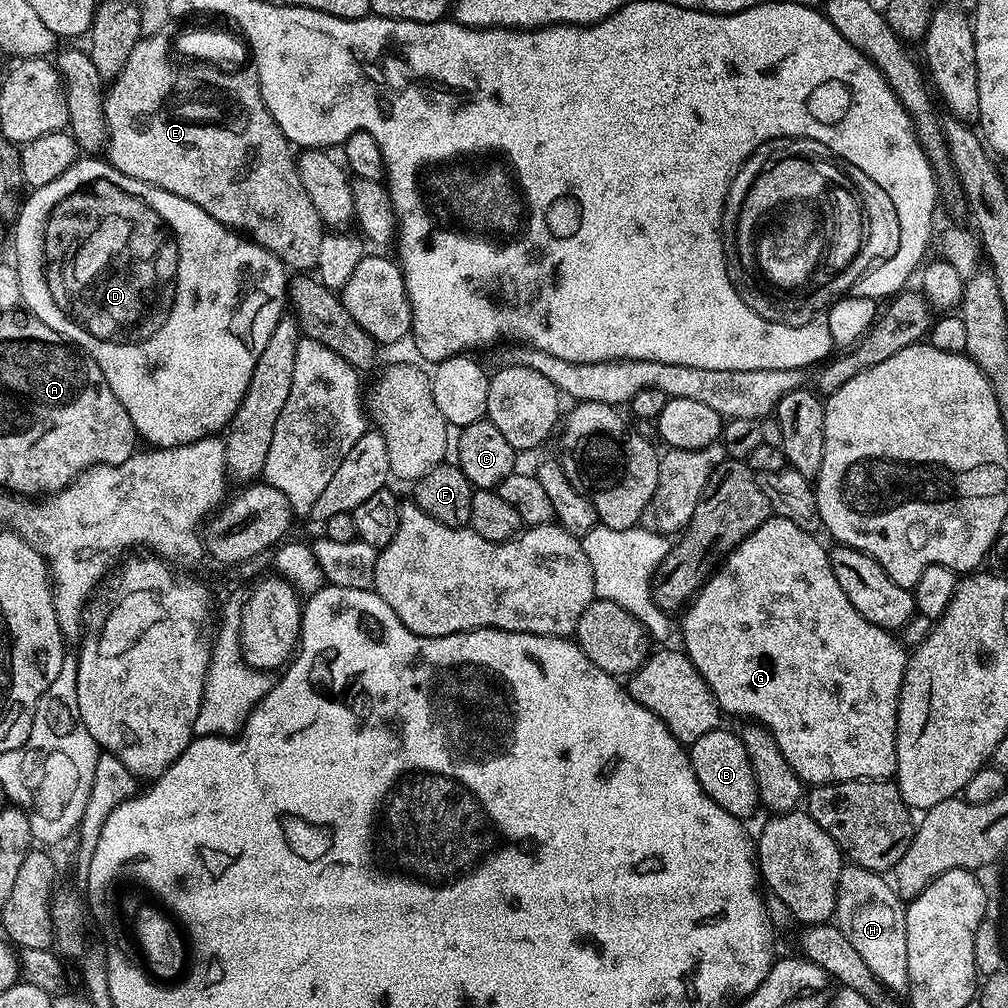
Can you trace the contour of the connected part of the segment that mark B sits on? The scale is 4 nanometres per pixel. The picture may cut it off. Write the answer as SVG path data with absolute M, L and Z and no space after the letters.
M721 726L710 730L710 734L702 734L702 738L690 745L692 769L704 793L714 802L718 802L718 806L722 806L726 814L744 822L747 821L747 816L752 816L758 811L759 792L741 737L736 732L727 732L726 728Z

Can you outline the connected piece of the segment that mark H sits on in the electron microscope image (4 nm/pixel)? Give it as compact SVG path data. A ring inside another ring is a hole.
M845 867L840 876L840 890L836 896L835 923L842 934L850 940L854 949L858 950L866 966L870 966L870 974L879 984L884 985L889 993L907 993L908 967L906 966L906 904L899 891L884 881L885 877L878 872L867 872L864 868Z

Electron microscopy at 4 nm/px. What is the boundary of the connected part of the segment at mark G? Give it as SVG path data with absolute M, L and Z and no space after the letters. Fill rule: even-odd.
M775 514L762 522L758 530L754 530L737 548L723 557L724 565L705 579L699 591L683 609L684 621L680 624L680 636L684 639L682 651L714 694L721 713L745 716L748 722L755 722L772 735L778 750L805 785L840 784L843 780L887 780L896 775L896 715L902 682L908 669L909 653L889 629L879 628L874 622L862 618L858 610L854 610L850 598L846 598L842 586L838 586L838 578L834 578L829 549L824 549L816 539L813 533Z

